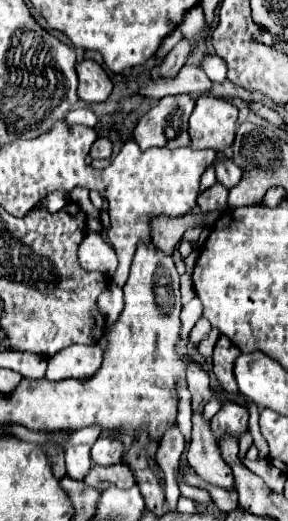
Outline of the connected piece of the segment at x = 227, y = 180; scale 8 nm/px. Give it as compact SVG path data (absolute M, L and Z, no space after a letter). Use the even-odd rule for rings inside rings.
M232 159L222 161L222 163L216 165L216 179L218 179L218 183L222 183L226 189L232 189L234 185L238 185L240 177L242 177L242 171L238 169L238 165L234 165Z

